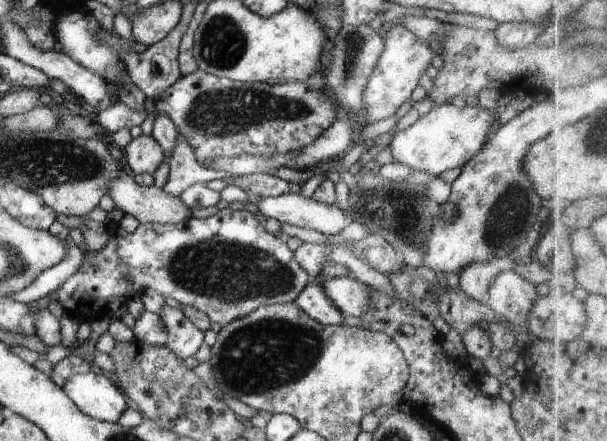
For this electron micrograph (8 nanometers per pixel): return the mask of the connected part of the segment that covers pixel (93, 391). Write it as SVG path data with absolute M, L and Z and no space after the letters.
M76 374L66 379L63 389L83 414L101 422L116 423L130 407L110 374Z

